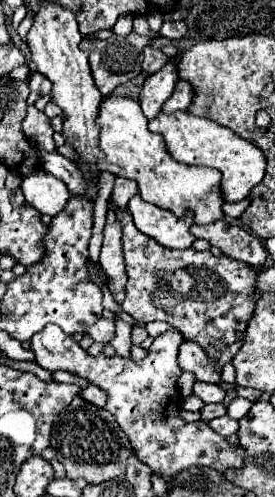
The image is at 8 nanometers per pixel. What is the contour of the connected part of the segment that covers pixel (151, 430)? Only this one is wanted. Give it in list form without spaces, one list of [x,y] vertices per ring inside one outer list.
[[[47,325],[31,339],[31,351],[35,353],[35,361],[47,369],[57,371],[65,369],[77,373],[79,377],[89,379],[93,385],[107,391],[105,409],[117,419],[121,429],[127,433],[129,443],[135,455],[147,463],[155,473],[161,473],[165,481],[173,481],[173,475],[191,465],[205,465],[217,471],[225,471],[227,467],[243,465],[243,451],[239,447],[231,447],[225,437],[217,435],[207,423],[195,421],[185,423],[179,417],[179,391],[177,379],[183,373],[177,363],[177,351],[183,341],[183,335],[177,331],[167,331],[159,335],[149,347],[149,355],[135,363],[123,357],[105,357],[103,353],[97,357],[89,357],[85,349],[79,347],[73,337],[61,331],[57,325]]]

